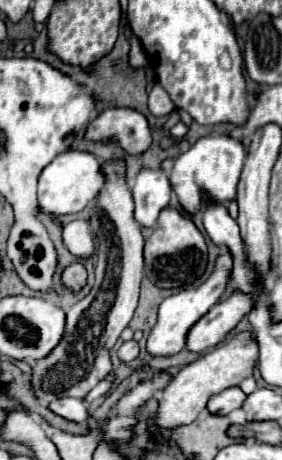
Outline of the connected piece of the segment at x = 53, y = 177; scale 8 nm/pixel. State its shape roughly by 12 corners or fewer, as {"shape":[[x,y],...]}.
{"shape":[[57,155],[39,175],[39,205],[71,215],[97,199],[103,163]]}

